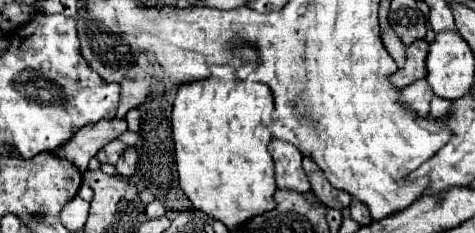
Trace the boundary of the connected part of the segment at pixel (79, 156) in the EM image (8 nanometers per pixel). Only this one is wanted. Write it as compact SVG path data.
M117 117L101 119L97 123L91 123L91 125L85 125L83 129L79 129L77 135L67 145L57 149L55 155L71 161L81 173L85 173L91 157L95 157L99 153L99 149L103 149L109 141L117 139L125 131L127 131L125 119L117 119Z

